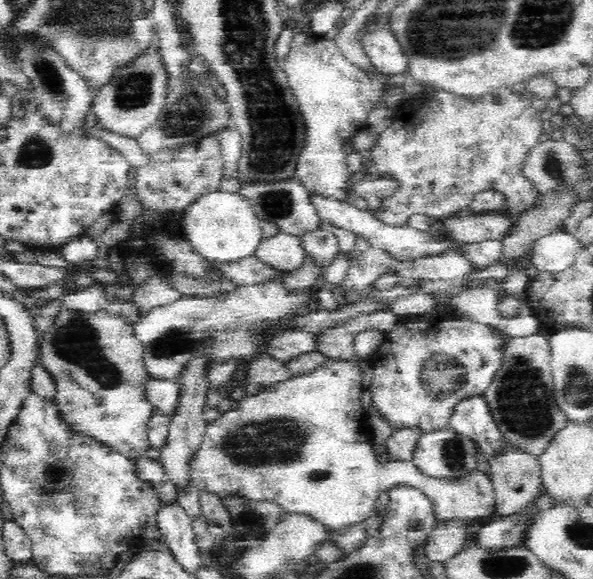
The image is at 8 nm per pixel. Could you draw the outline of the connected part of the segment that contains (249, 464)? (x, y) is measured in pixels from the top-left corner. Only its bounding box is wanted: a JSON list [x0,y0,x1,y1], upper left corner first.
[187,359,496,530]

